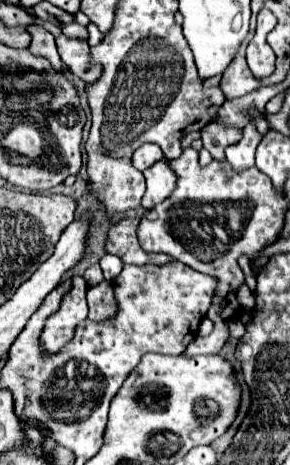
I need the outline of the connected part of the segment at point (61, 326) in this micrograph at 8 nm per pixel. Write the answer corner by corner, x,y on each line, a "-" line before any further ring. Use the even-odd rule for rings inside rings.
81,276
73,278
73,290
65,296
59,312
47,318
45,328
41,332
41,342
47,352
57,352
67,340
73,338
75,326
87,318
87,302
85,302
87,284

